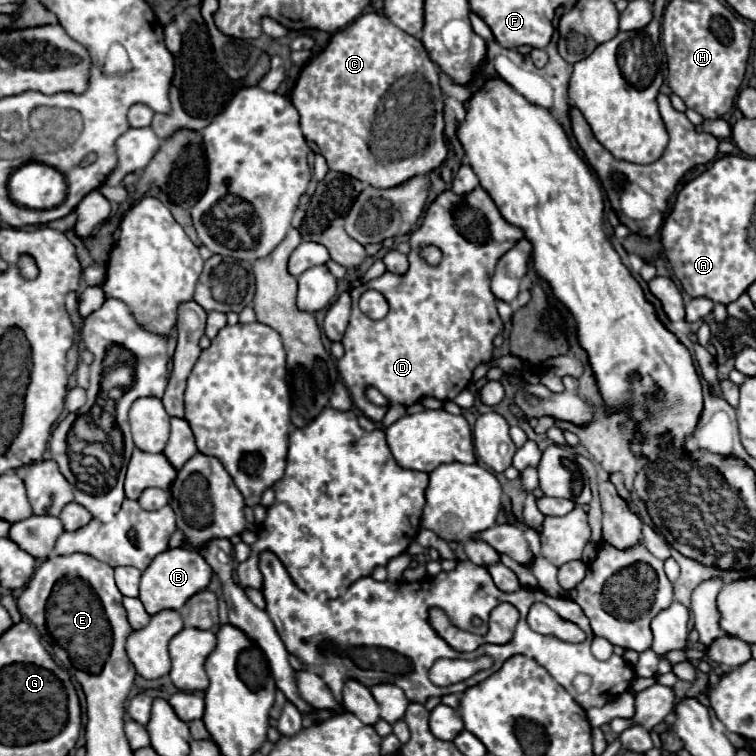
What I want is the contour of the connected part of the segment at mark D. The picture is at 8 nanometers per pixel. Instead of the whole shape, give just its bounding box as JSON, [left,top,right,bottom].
[337,189,523,423]

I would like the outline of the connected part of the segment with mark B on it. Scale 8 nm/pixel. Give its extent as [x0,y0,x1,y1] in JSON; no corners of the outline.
[139,549,213,615]

